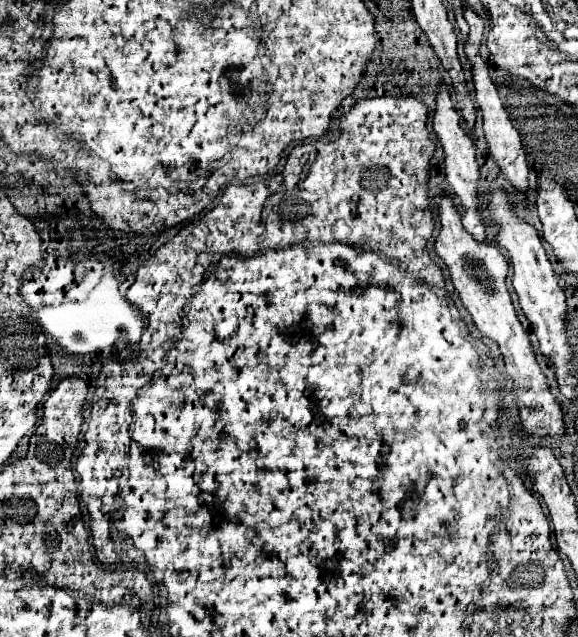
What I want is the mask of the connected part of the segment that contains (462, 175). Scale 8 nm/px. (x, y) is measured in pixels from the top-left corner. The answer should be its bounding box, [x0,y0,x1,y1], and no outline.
[434,83,490,243]

